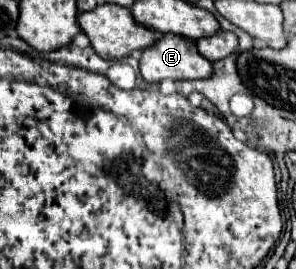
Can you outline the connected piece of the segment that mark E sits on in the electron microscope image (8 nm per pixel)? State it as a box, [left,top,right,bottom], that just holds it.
[139,34,211,84]

